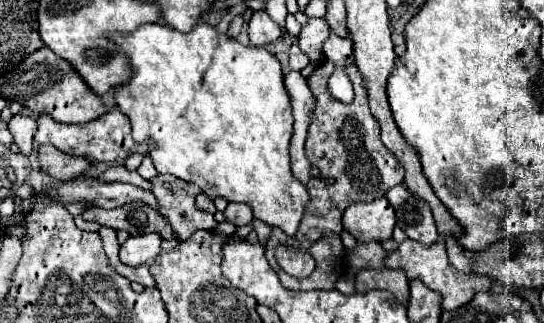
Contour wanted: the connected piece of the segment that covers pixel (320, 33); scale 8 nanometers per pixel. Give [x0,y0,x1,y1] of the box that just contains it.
[298,18,330,66]

